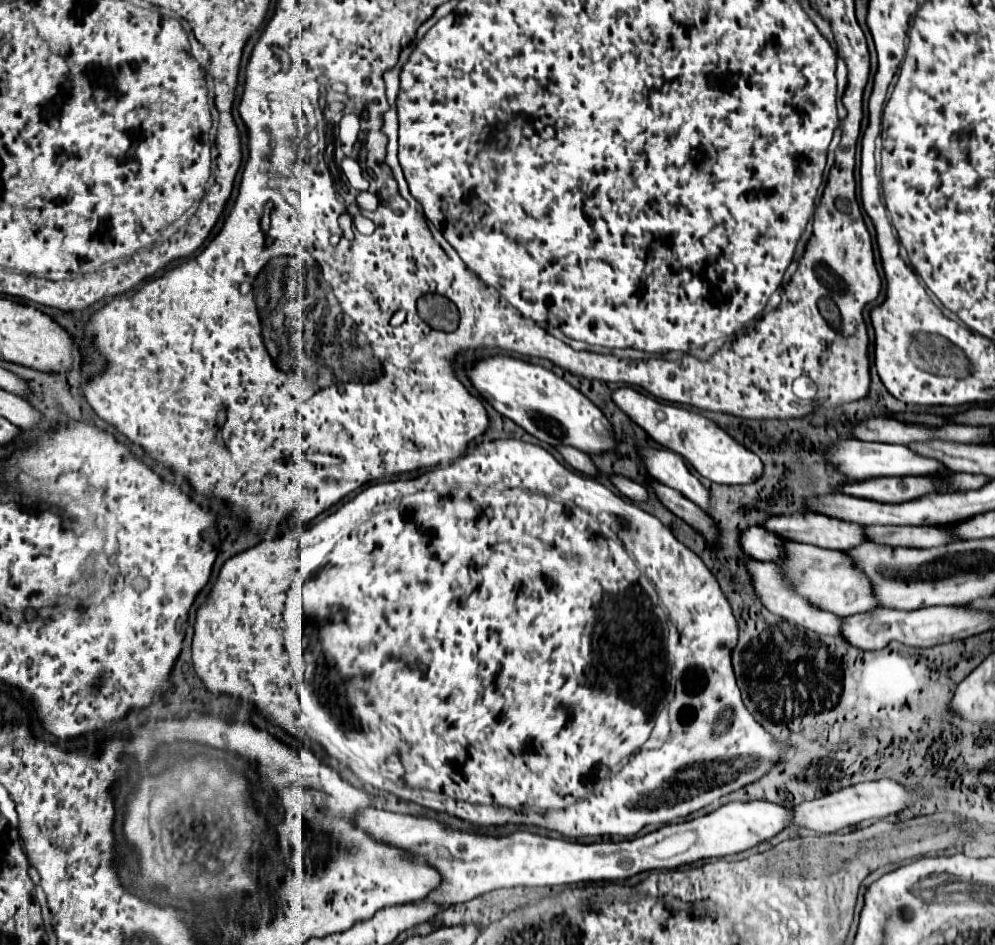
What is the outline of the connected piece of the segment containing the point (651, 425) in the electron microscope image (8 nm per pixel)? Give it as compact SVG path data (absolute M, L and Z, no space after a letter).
M619 387L613 391L611 399L617 403L619 409L623 409L623 413L637 423L641 429L647 431L647 435L657 441L661 447L681 455L687 463L691 463L695 467L695 471L713 481L713 483L725 483L725 485L743 485L749 481L755 481L757 477L761 477L761 459L751 453L749 449L745 449L743 445L739 445L731 435L727 435L723 429L719 429L715 423L707 421L705 417L681 409L681 407L673 407L673 405L665 405L655 401L649 395L643 395L631 387Z

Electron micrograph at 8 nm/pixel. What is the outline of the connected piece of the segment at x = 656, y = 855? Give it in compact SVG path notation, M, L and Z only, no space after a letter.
M771 801L727 803L705 817L665 825L643 837L617 843L575 843L569 839L537 835L525 829L515 829L509 835L485 835L481 831L453 829L429 817L391 813L383 809L363 809L357 813L355 823L367 833L373 833L373 837L393 841L393 845L413 849L413 853L421 853L425 861L433 861L433 865L441 869L445 885L441 885L441 889L429 897L453 897L455 905L501 887L555 887L581 881L617 881L641 871L675 869L699 859L735 855L773 839L777 833L789 827L791 819L793 811L789 807Z

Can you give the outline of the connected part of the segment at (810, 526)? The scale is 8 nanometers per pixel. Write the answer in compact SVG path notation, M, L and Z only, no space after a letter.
M807 513L805 517L777 517L777 521L769 521L769 525L763 527L781 533L781 537L789 537L789 541L813 543L827 549L853 549L869 541L863 525L821 513Z

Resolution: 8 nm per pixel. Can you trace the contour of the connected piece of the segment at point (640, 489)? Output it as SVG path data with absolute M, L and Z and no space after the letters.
M613 475L611 481L613 481L613 485L621 491L621 495L625 495L627 499L631 499L631 501L635 501L635 503L649 501L649 491L647 491L643 485L635 483L635 481L627 479L627 477L621 477L621 475Z

